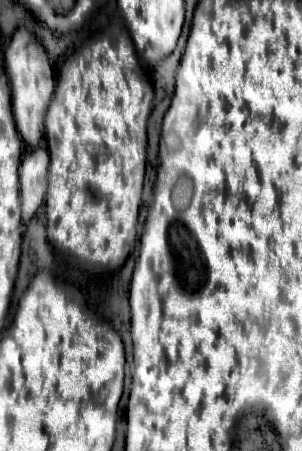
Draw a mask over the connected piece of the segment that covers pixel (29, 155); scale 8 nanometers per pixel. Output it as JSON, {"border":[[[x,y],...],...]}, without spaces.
{"border":[[[39,144],[35,152],[25,152],[19,180],[21,180],[21,204],[23,204],[23,222],[29,222],[37,208],[43,204],[47,192],[47,146]]]}

